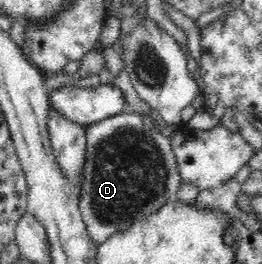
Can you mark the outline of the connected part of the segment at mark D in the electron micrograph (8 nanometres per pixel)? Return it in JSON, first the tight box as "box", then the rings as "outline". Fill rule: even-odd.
{"box":[79,111,182,244],"outline":[[[123,111],[86,126],[83,182],[79,189],[79,210],[87,232],[96,244],[114,233],[128,231],[136,221],[146,219],[168,201],[176,199],[182,183],[171,139],[136,112]]]}

